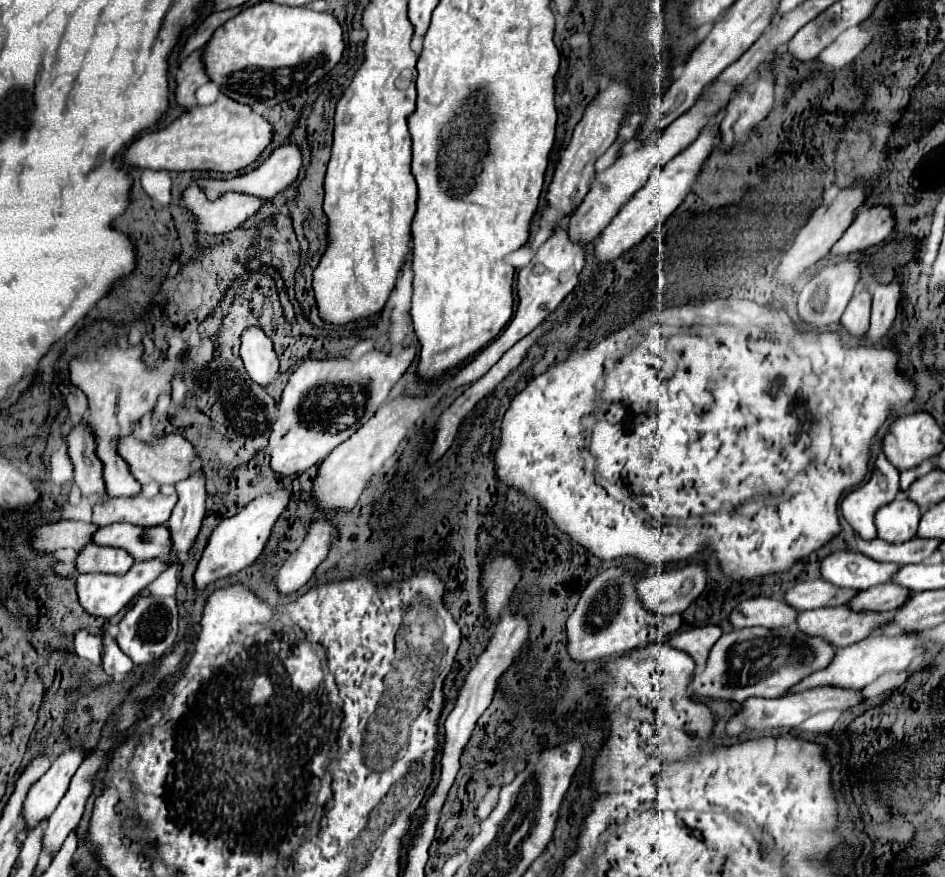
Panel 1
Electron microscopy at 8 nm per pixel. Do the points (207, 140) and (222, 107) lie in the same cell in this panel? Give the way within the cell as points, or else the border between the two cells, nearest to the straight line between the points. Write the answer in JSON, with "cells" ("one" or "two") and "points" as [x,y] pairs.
{"cells":"one","points":[[216,123]]}

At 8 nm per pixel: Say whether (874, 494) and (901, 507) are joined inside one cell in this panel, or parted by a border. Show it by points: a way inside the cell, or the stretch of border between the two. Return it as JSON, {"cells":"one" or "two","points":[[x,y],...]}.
{"cells":"two","points":[[877,538],[877,531],[874,525],[875,512],[882,505],[891,503],[899,493]]}

